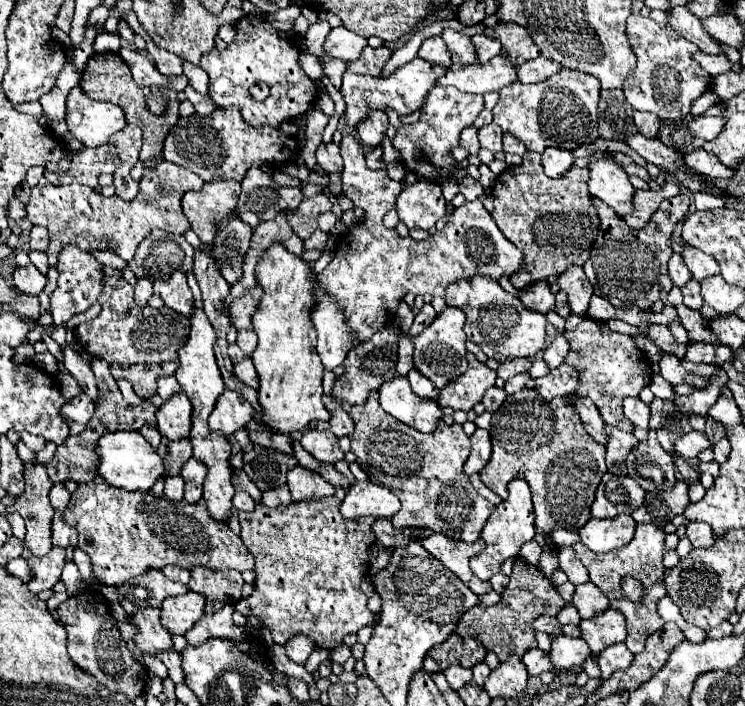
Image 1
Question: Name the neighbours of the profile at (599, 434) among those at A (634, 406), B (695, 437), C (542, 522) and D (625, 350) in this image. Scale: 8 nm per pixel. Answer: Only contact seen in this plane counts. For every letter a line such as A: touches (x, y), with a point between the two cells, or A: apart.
A: apart
B: apart
C: touches (582, 423)
D: touches (594, 404)

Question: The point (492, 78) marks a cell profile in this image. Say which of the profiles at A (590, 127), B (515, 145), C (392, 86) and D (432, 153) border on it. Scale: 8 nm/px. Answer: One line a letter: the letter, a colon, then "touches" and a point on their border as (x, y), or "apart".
A: touches (506, 85)
B: apart
C: touches (441, 76)
D: touches (459, 89)

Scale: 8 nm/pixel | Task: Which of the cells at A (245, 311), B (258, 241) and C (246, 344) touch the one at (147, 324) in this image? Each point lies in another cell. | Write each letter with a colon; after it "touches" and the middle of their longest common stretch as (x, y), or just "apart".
A: apart
B: apart
C: apart

